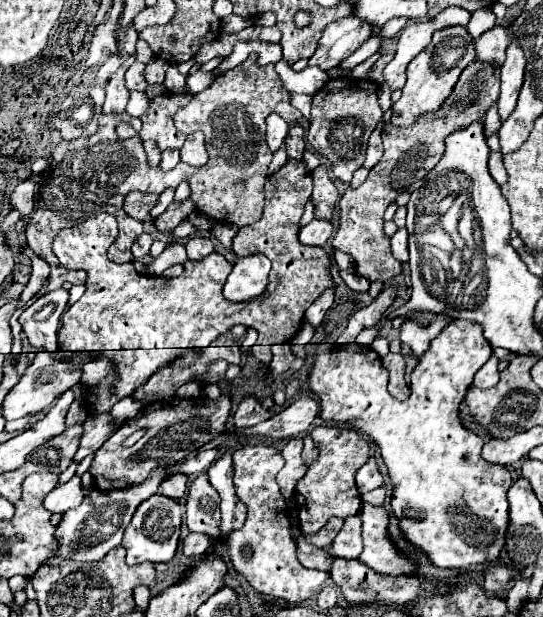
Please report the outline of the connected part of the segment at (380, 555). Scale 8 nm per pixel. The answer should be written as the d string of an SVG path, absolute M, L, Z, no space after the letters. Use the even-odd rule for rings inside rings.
M363 504L359 518L363 520L363 552L361 562L377 570L379 574L391 576L411 576L417 574L417 564L413 560L401 558L395 546L387 538L387 512L383 506Z

